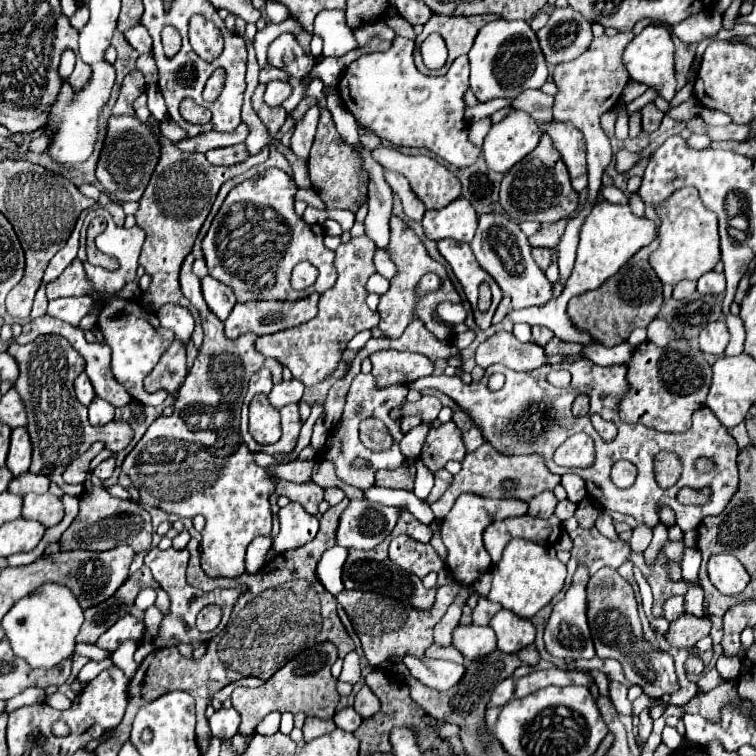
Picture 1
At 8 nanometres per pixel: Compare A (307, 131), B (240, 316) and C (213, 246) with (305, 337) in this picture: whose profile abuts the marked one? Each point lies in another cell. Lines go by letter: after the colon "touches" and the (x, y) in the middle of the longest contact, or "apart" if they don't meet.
A: apart
B: touches (296, 325)
C: touches (337, 274)

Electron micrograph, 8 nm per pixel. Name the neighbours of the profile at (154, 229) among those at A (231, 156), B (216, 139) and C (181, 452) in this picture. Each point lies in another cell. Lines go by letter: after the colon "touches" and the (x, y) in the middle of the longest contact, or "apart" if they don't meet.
A: touches (223, 165)
B: touches (186, 152)
C: touches (190, 301)

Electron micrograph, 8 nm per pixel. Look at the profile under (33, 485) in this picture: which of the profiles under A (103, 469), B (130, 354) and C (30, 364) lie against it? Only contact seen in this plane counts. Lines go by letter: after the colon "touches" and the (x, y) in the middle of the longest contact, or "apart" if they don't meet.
A: apart
B: apart
C: touches (41, 472)

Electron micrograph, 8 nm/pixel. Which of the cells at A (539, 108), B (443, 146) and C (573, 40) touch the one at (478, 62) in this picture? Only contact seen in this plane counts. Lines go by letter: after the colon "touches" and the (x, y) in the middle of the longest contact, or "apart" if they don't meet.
A: touches (524, 90)
B: touches (469, 70)
C: touches (541, 48)

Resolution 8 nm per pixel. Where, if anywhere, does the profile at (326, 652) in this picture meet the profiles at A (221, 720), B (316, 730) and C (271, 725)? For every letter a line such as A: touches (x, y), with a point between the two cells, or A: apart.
A: touches (239, 718)
B: touches (319, 718)
C: touches (265, 716)

